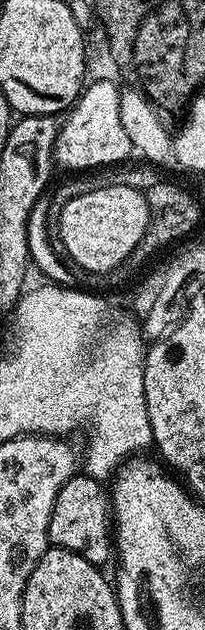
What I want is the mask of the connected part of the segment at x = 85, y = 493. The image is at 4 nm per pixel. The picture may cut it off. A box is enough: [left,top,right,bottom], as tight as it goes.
[49,475,115,567]

